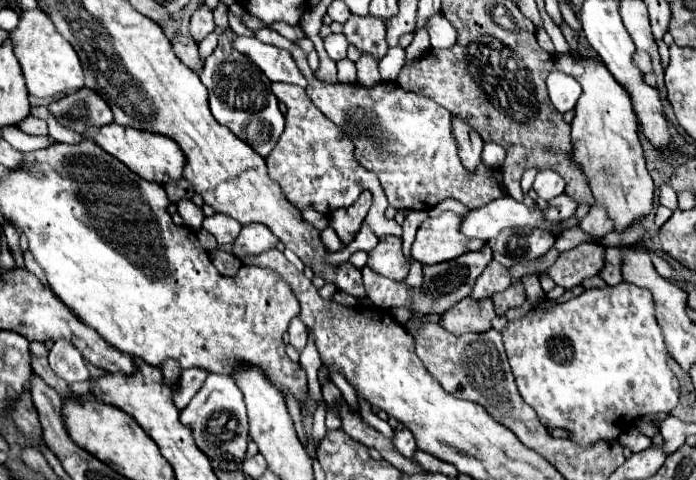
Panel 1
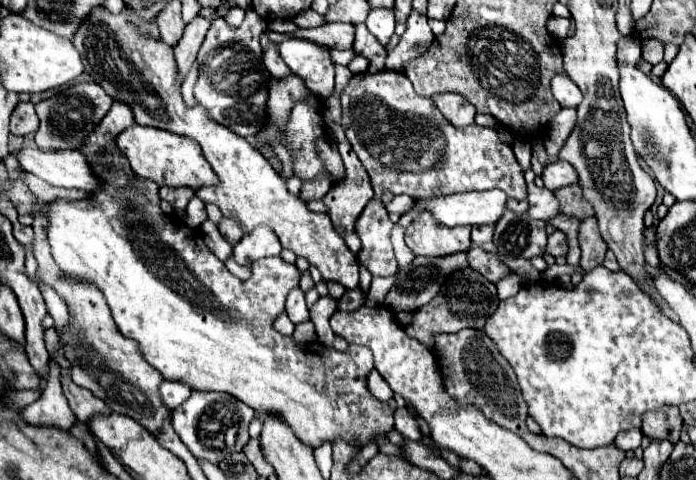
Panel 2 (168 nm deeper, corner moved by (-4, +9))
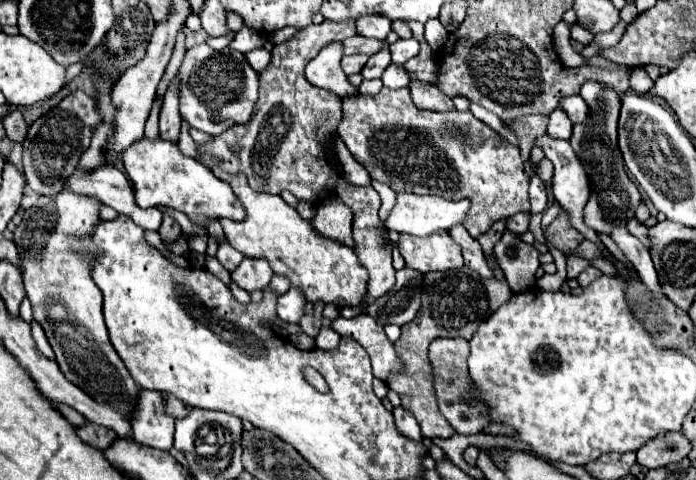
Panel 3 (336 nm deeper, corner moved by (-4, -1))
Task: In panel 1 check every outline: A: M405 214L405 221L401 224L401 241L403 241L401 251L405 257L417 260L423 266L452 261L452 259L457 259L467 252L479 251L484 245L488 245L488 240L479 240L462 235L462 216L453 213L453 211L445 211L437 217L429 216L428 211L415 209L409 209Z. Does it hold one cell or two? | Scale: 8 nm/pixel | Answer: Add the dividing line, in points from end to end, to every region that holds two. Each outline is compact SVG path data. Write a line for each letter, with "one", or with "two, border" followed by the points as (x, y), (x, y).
A: two, border (429, 217), (418, 227), (415, 233), (409, 250), (409, 254), (412, 257)

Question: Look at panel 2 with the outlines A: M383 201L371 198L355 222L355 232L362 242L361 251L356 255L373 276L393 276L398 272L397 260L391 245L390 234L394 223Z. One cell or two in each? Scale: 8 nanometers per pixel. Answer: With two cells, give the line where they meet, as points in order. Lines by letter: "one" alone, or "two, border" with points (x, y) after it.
A: one

